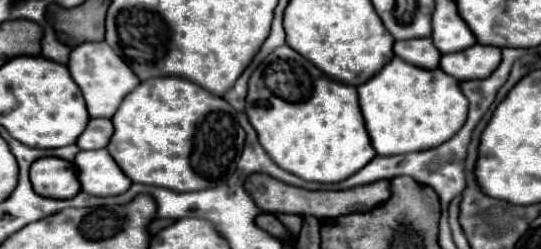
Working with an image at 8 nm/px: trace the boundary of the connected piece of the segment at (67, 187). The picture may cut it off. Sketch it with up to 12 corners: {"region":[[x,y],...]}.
{"region":[[46,156],[30,166],[34,192],[74,198],[80,192],[72,162]]}

